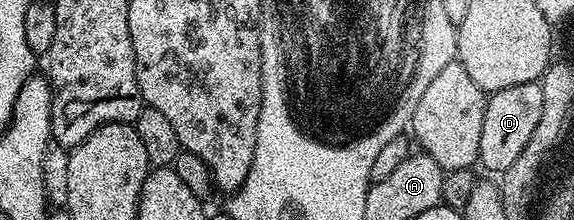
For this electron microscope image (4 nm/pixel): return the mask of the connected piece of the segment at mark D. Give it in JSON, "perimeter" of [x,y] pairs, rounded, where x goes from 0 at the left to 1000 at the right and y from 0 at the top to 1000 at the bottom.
{"perimeter":[[[937,368],[899,377],[899,395],[878,395],[852,427],[843,486],[843,559],[836,573],[836,686],[833,732],[861,795],[871,795],[913,686],[927,595],[934,595],[934,555],[941,545],[941,505],[948,505],[948,414]]]}

